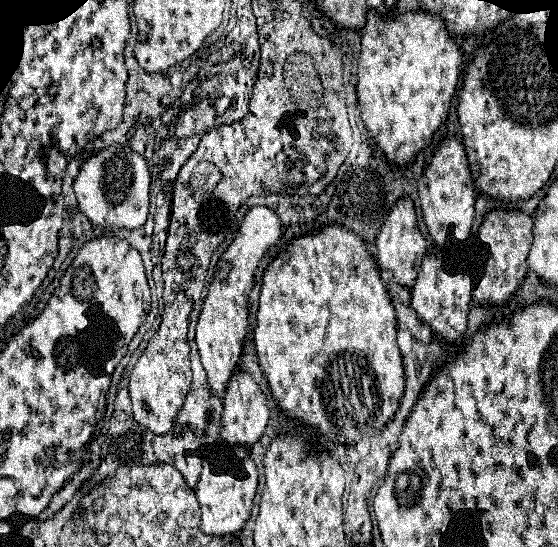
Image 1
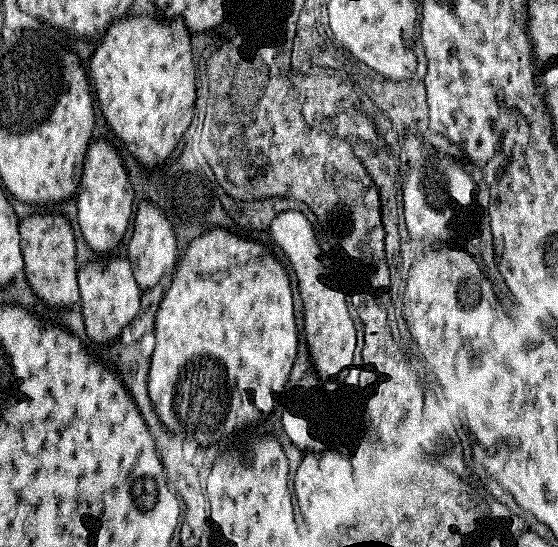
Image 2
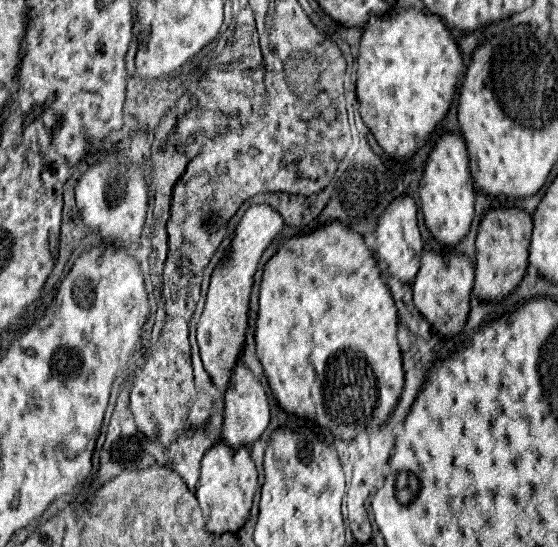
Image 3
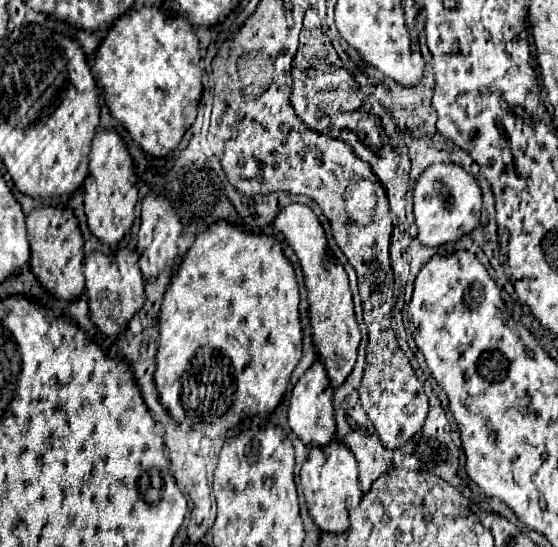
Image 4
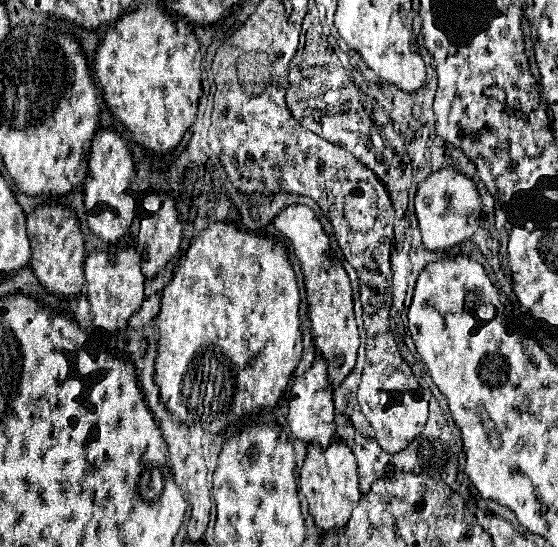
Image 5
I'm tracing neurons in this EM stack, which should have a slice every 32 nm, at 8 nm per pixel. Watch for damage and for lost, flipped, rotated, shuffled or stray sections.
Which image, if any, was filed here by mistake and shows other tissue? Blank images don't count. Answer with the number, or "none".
none

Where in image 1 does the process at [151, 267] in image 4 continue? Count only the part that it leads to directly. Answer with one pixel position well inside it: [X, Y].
[400, 247]

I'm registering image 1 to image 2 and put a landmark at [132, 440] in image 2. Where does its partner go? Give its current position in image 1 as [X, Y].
[419, 435]

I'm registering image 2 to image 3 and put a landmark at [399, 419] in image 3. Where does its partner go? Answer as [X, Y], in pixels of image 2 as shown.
[152, 424]

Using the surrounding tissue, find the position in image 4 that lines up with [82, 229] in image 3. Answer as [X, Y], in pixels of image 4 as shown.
[475, 229]

